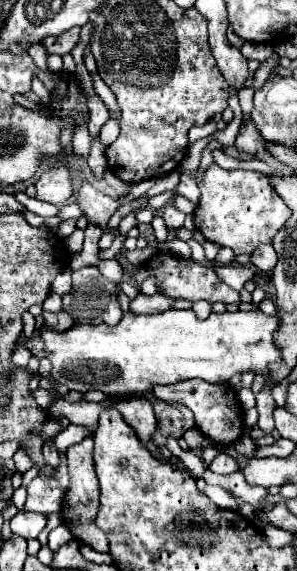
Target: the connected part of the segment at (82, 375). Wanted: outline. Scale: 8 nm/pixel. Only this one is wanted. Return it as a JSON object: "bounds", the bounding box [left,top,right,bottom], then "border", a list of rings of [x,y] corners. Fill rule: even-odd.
{"bounds":[17,309,281,397],"border":[[[191,309],[187,311],[163,311],[157,315],[135,315],[135,313],[125,313],[123,319],[117,325],[73,325],[71,329],[59,333],[49,329],[47,325],[39,327],[39,331],[33,333],[33,337],[21,335],[17,339],[17,345],[23,345],[25,349],[31,351],[33,357],[37,359],[49,359],[51,361],[51,377],[67,385],[71,391],[87,393],[91,389],[99,389],[107,397],[125,397],[125,395],[143,395],[151,391],[153,385],[169,385],[175,383],[177,379],[191,379],[199,377],[207,383],[219,383],[219,381],[229,381],[235,373],[261,373],[269,375],[267,365],[275,363],[281,359],[279,349],[273,345],[273,333],[277,329],[277,315],[269,317],[263,311],[253,311],[253,313],[229,313],[225,311],[223,315],[211,313],[207,319],[199,321]]]}

